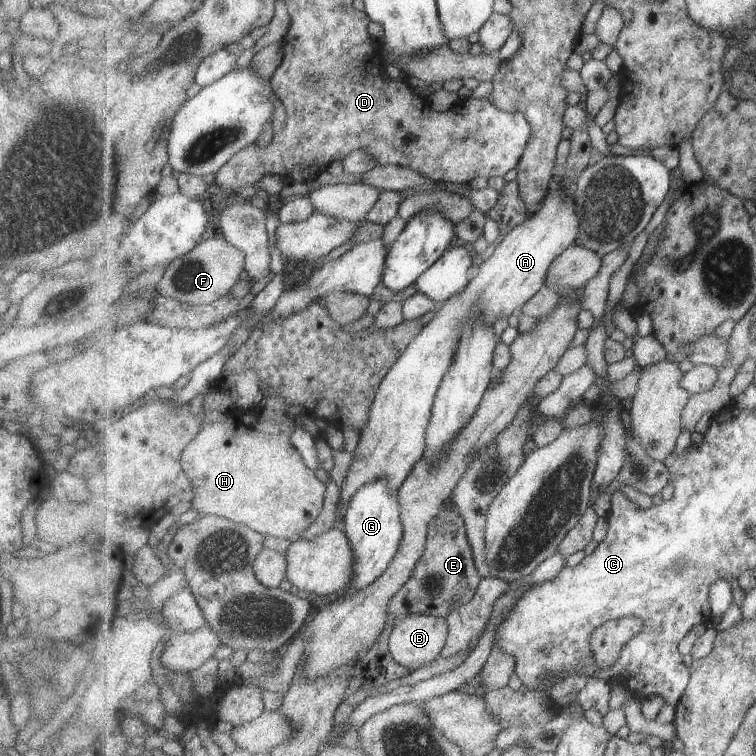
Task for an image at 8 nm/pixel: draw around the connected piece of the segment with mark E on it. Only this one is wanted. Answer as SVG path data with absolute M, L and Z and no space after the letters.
M443 509L430 521L426 555L419 560L409 582L391 598L389 613L395 617L397 624L412 615L436 615L447 619L457 608L473 599L482 580L474 562L465 520L455 510Z

